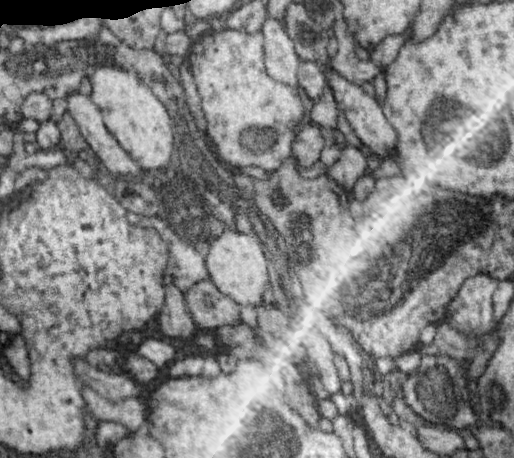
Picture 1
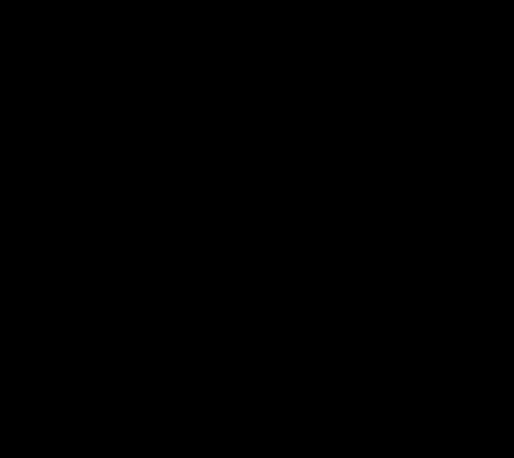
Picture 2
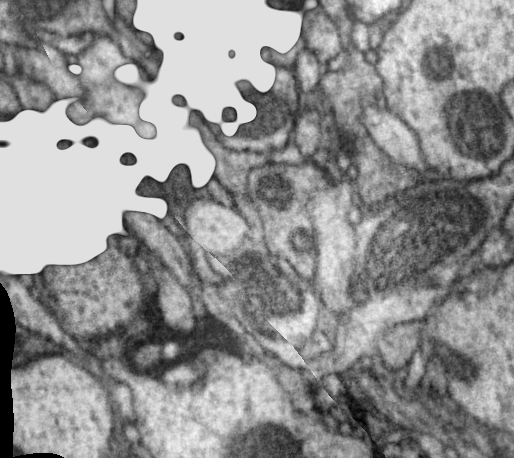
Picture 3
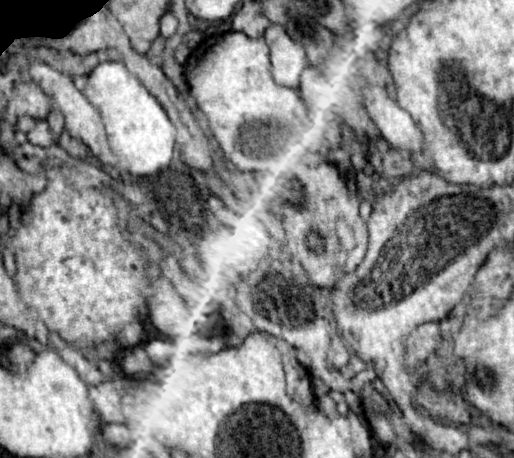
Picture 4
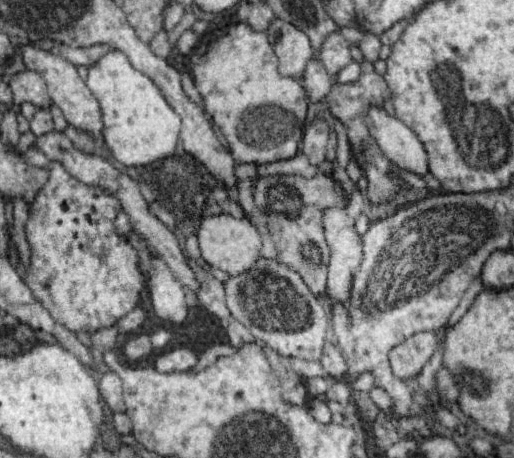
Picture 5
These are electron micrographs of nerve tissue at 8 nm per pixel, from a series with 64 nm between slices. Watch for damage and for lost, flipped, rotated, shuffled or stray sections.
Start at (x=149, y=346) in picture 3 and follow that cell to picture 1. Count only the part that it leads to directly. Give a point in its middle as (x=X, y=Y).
(x=144, y=371)

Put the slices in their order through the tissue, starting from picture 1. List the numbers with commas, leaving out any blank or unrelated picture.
1, 4, 5, 3

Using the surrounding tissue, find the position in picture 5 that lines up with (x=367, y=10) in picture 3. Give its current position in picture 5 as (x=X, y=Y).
(x=376, y=21)

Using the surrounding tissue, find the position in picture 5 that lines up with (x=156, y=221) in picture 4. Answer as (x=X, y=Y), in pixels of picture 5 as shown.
(x=160, y=212)

